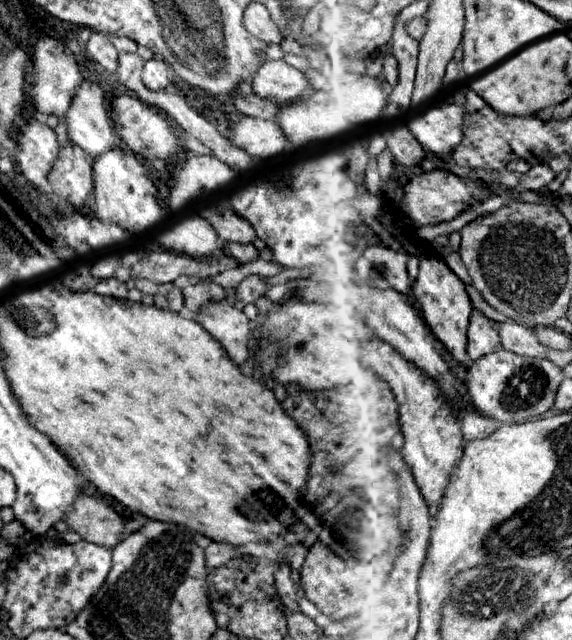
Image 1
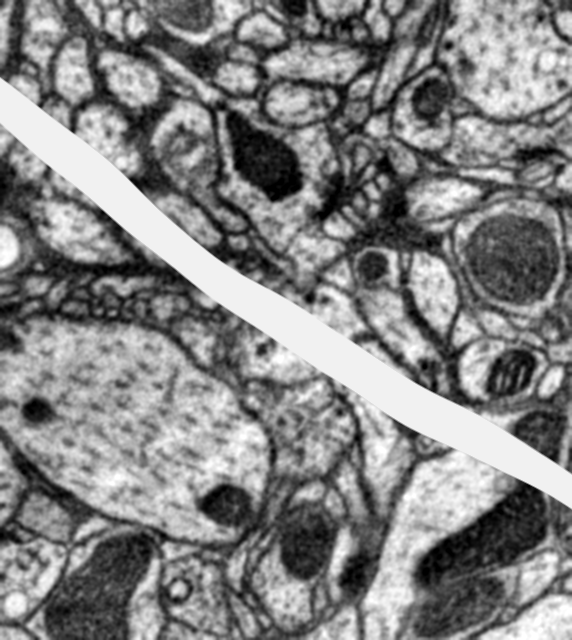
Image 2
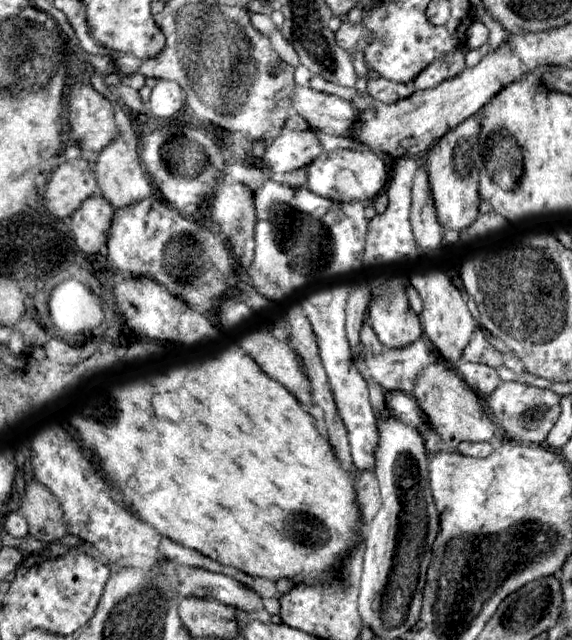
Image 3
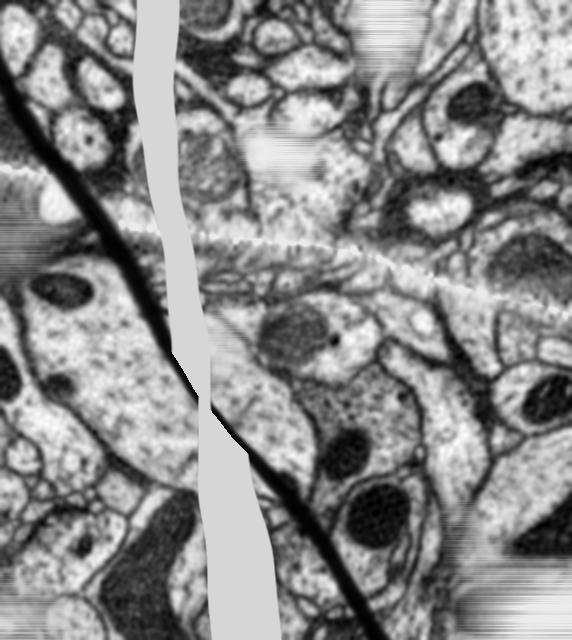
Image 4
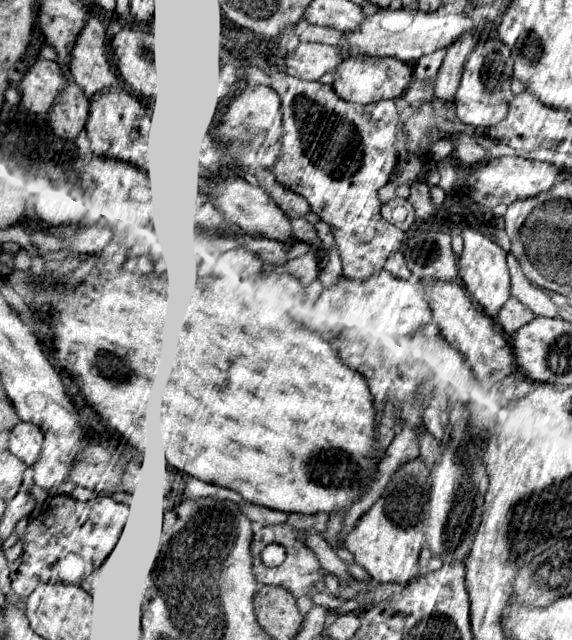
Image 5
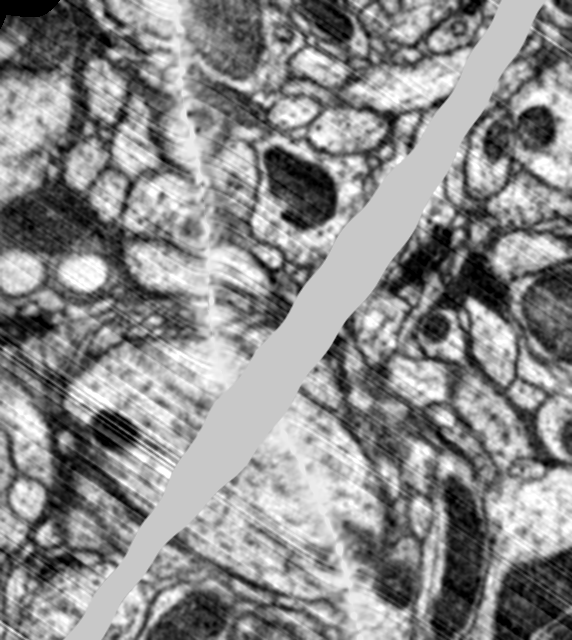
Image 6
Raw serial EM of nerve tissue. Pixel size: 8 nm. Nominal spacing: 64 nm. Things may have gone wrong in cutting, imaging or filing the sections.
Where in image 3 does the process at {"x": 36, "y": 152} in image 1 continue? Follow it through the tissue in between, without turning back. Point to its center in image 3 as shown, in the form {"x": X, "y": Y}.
{"x": 74, "y": 181}

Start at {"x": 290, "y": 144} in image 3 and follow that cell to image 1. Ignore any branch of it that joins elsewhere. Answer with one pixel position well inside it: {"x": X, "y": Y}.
{"x": 259, "y": 139}

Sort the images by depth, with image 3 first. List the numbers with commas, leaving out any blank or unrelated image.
3, 6, 5, 2, 1, 4

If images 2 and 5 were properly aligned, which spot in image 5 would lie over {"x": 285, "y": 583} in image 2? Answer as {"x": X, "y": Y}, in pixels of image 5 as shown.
{"x": 391, "y": 536}

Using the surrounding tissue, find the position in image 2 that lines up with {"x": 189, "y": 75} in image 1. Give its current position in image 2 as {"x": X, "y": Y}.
{"x": 171, "y": 22}

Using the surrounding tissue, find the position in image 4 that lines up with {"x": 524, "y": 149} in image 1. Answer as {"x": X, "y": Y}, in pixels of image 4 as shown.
{"x": 542, "y": 158}

